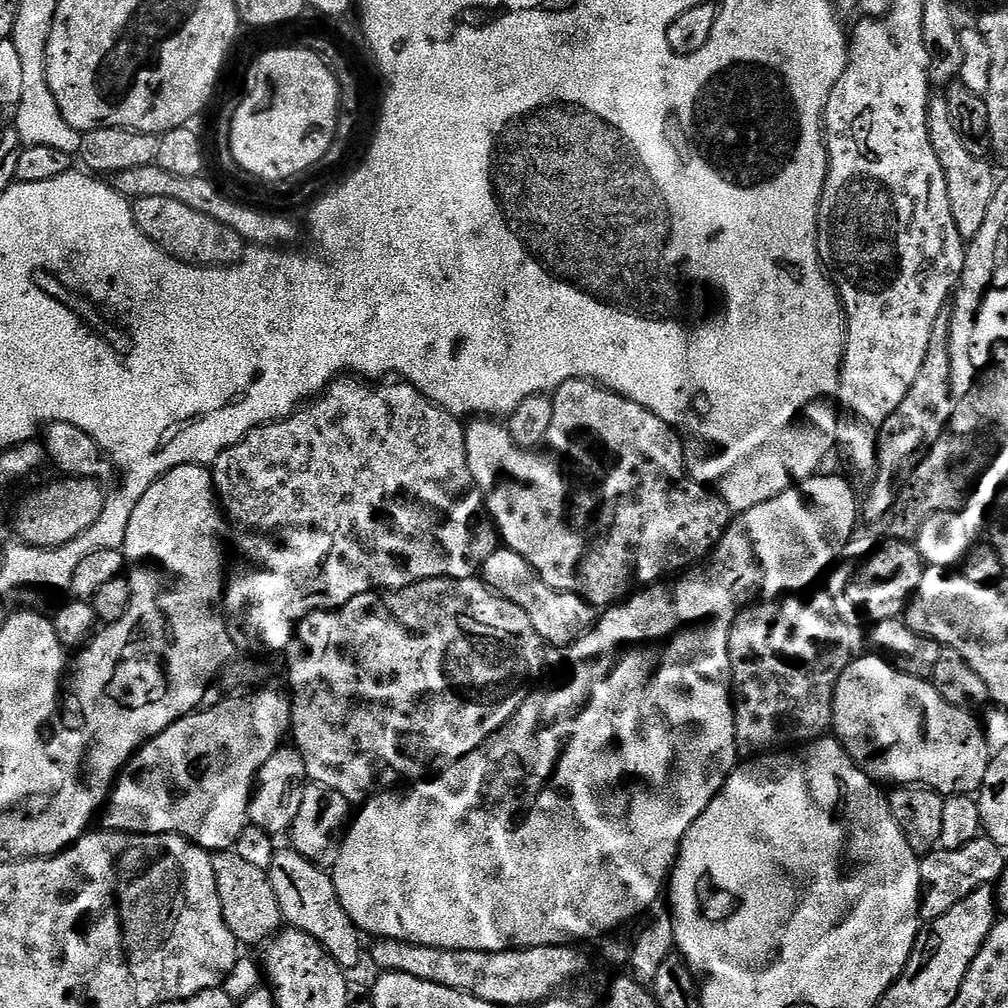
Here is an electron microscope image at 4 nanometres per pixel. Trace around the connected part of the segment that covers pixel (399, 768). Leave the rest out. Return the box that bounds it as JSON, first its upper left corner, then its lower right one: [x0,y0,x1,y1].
[286,578,545,806]

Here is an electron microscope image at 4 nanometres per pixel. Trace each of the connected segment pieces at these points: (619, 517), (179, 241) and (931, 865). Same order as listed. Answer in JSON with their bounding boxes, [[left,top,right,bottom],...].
[[464,380,733,610],[132,198,246,266],[920,834,1006,921]]

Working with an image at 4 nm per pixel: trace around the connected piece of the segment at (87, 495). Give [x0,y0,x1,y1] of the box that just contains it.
[12,476,105,548]

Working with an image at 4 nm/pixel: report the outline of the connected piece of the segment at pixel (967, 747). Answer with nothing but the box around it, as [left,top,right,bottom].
[832,654,993,796]

